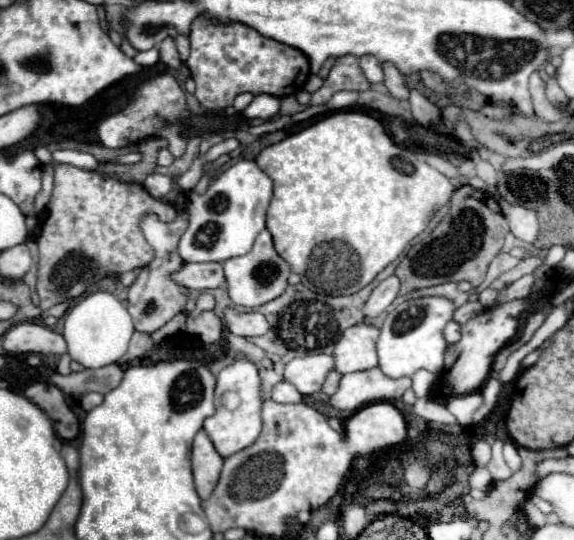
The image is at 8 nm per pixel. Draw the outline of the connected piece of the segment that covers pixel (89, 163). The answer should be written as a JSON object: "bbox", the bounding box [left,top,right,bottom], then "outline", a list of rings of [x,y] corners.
{"bbox":[52,150,98,170],"outline":[[[56,150],[56,152],[52,152],[52,162],[66,162],[66,164],[74,164],[74,166],[80,166],[86,170],[94,170],[98,166],[94,156],[76,152],[76,150]]]}

